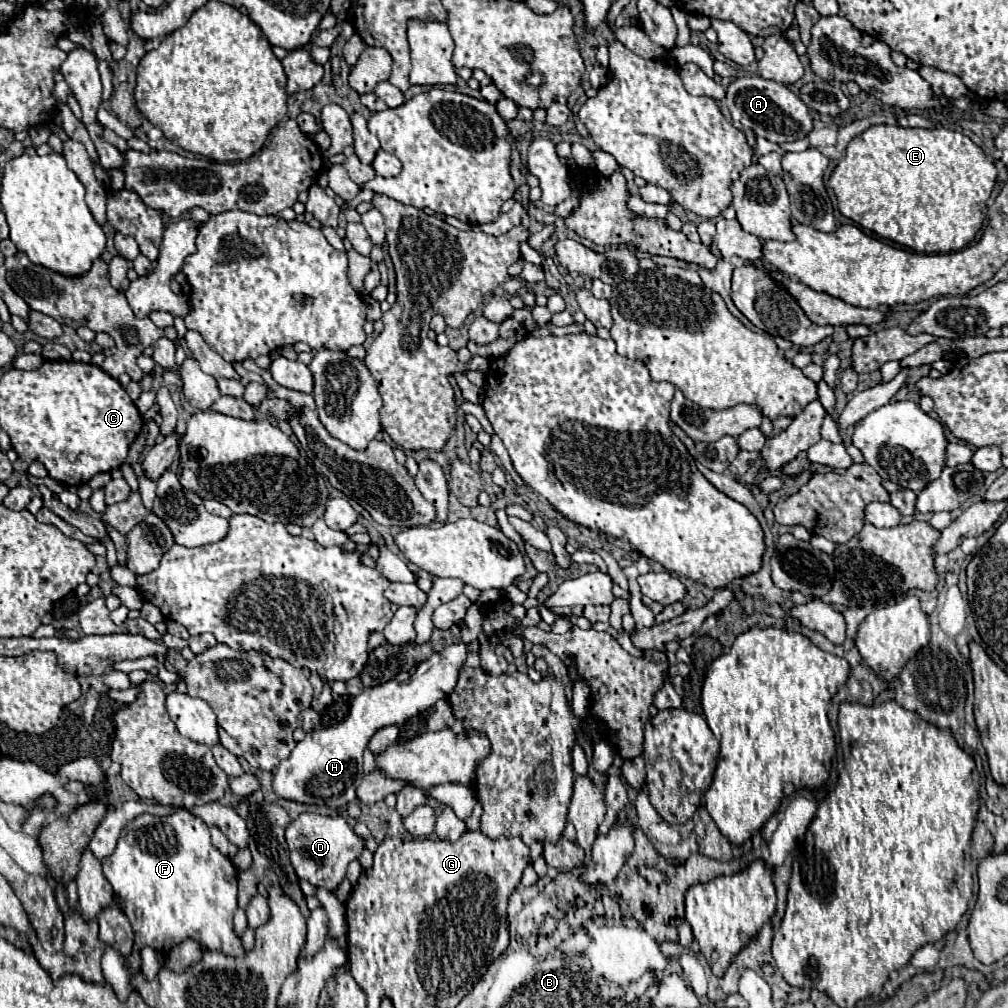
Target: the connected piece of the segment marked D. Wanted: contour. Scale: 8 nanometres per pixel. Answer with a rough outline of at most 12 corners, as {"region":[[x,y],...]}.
{"region":[[301,813],[285,837],[297,877],[329,891],[365,849],[343,817]]}

